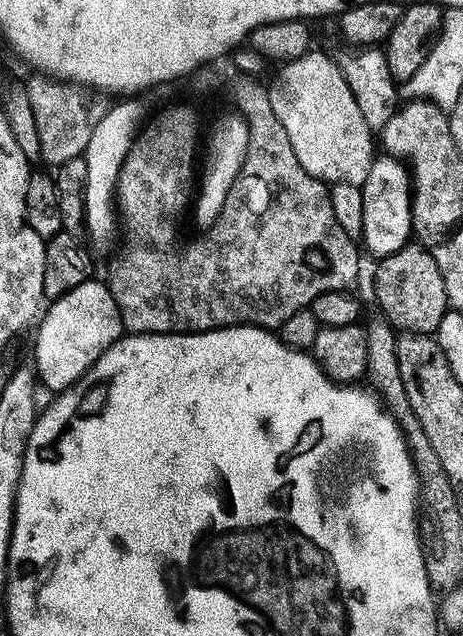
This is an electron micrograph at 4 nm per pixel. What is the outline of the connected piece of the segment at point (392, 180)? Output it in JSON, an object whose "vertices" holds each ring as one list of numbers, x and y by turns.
{"vertices":[[390,156,376,157,369,168,369,176,361,187,363,191,363,233,362,245,375,254,376,259,384,258,408,245,411,229,411,183,409,170,400,159]]}

